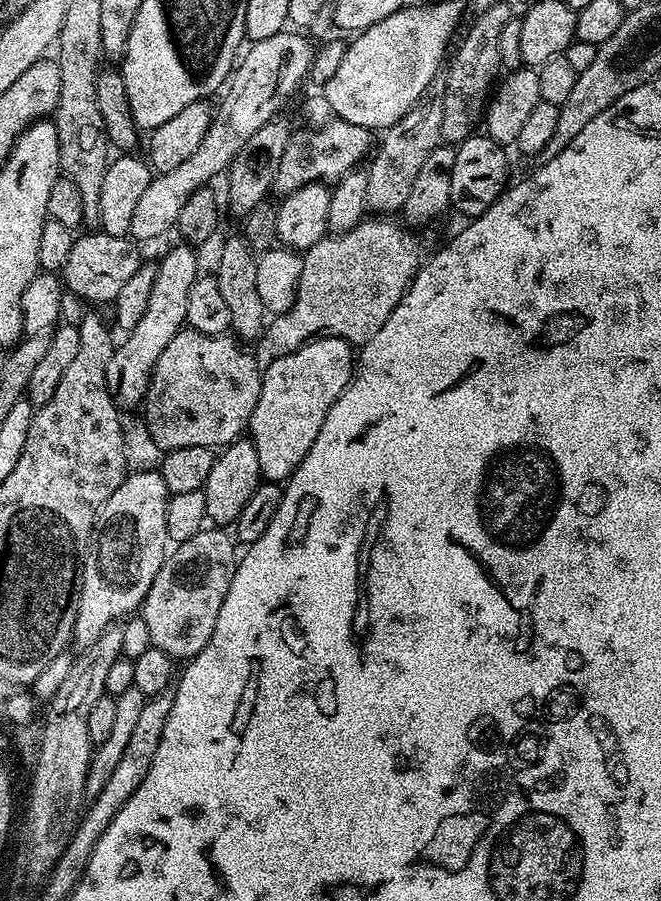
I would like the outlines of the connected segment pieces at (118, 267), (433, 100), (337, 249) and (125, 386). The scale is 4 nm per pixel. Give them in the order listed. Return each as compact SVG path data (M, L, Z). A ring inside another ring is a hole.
M92 230L89 236L77 235L72 242L70 258L66 258L62 269L62 283L69 293L83 301L93 300L96 304L111 305L117 298L122 286L138 274L142 257L137 241L128 236L111 236L102 230Z
M443 83L431 84L422 99L401 120L394 122L394 126L383 129L381 136L384 137L381 140L379 137L371 157L372 165L370 160L366 168L369 177L366 202L373 213L396 214L403 209L406 198L410 198L410 190L414 190L418 170L422 170L422 165L426 163L426 158L430 158L433 150L441 147L443 105Z
M396 218L372 219L376 220L361 220L349 232L323 236L303 253L302 278L298 278L298 294L294 294L294 306L273 315L266 324L266 341L276 356L290 354L321 336L337 336L353 346L363 346L370 342L370 338L374 338L374 334L378 334L378 330L382 330L386 318L390 318L420 271L422 259L420 244L411 227L405 226L399 219L396 221Z
M180 242L177 248L172 248L156 264L154 287L150 290L150 302L146 302L146 311L138 326L127 329L124 341L117 343L112 349L110 362L106 362L106 386L116 401L116 407L139 409L148 394L152 381L152 371L162 358L162 350L170 346L170 338L185 327L186 306L190 302L190 286L194 286L196 277L201 271L196 261L195 247ZM200 268L200 269L199 269Z

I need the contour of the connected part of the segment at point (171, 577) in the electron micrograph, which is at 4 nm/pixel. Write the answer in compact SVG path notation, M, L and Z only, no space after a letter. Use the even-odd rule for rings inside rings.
M205 526L201 532L194 534L194 538L175 545L158 570L144 599L142 615L150 632L151 647L162 650L171 656L173 661L184 662L198 655L206 642L210 642L210 634L214 634L214 622L218 622L218 610L222 610L222 602L230 590L238 559L238 548L233 537L229 533L228 537L224 532L227 531L220 526Z

